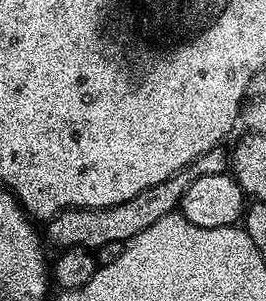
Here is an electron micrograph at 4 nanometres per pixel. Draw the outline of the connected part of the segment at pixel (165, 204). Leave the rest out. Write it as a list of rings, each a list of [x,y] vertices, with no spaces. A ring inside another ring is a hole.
[[[214,149],[200,155],[194,163],[189,164],[185,170],[172,175],[167,181],[155,185],[151,189],[143,189],[143,193],[135,193],[131,201],[123,201],[114,207],[70,207],[68,211],[60,211],[56,217],[48,220],[43,227],[43,235],[49,239],[57,249],[96,249],[109,241],[128,243],[147,225],[155,225],[159,217],[172,215],[178,210],[183,193],[200,175],[222,173],[227,167],[227,155],[221,149]],[[90,247],[90,248],[89,248]]]

